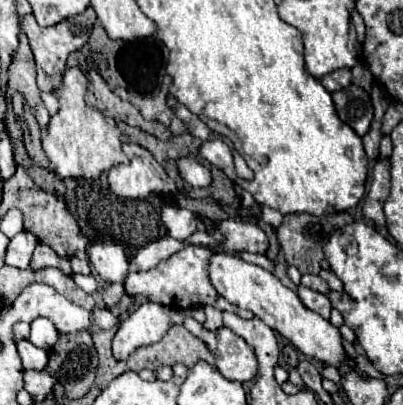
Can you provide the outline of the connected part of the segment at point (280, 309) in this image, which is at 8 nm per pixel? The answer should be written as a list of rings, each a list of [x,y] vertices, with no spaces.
[[[218,252],[210,258],[208,272],[210,272],[210,280],[212,280],[214,288],[218,290],[218,294],[222,294],[228,302],[232,302],[236,306],[254,312],[272,330],[280,332],[286,340],[290,340],[302,354],[316,358],[322,364],[330,364],[334,368],[340,368],[342,362],[348,360],[350,370],[354,370],[362,378],[368,378],[366,374],[362,374],[358,370],[354,358],[350,358],[346,354],[340,330],[336,326],[332,326],[328,320],[324,320],[320,314],[308,310],[302,304],[302,300],[298,298],[298,294],[294,290],[286,288],[272,272],[266,272],[260,266],[244,262],[242,258],[234,256],[234,254],[226,254],[226,252]]]

